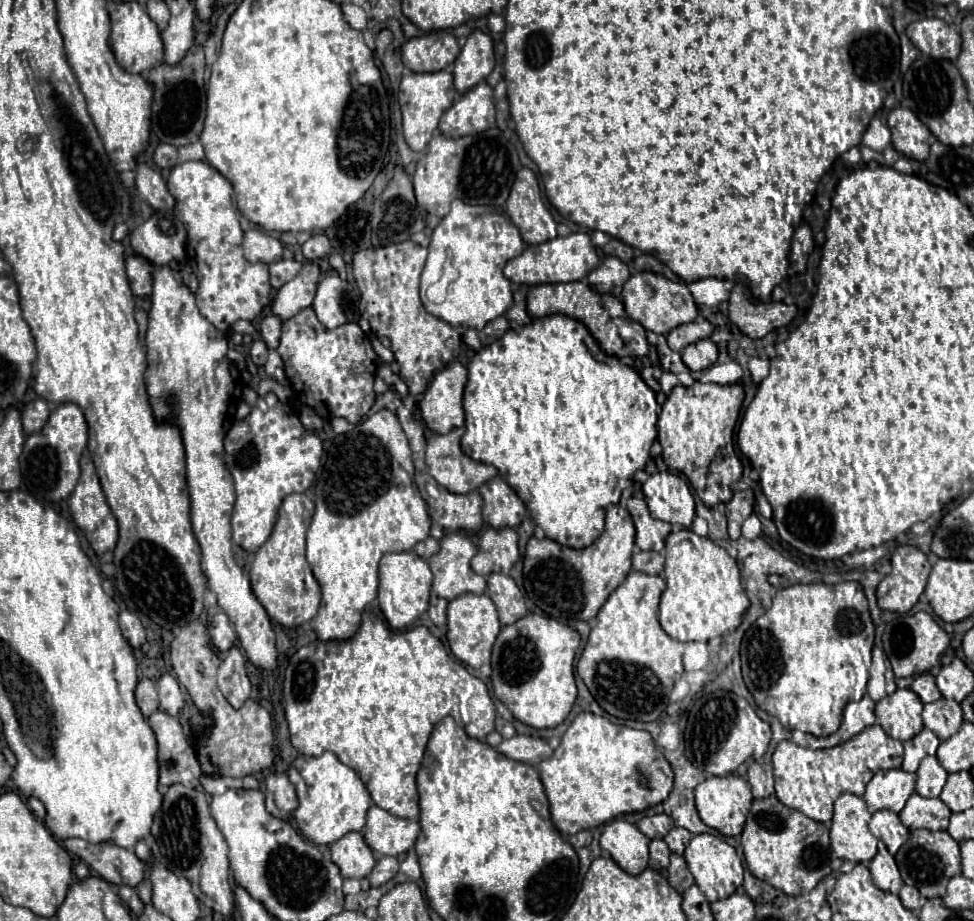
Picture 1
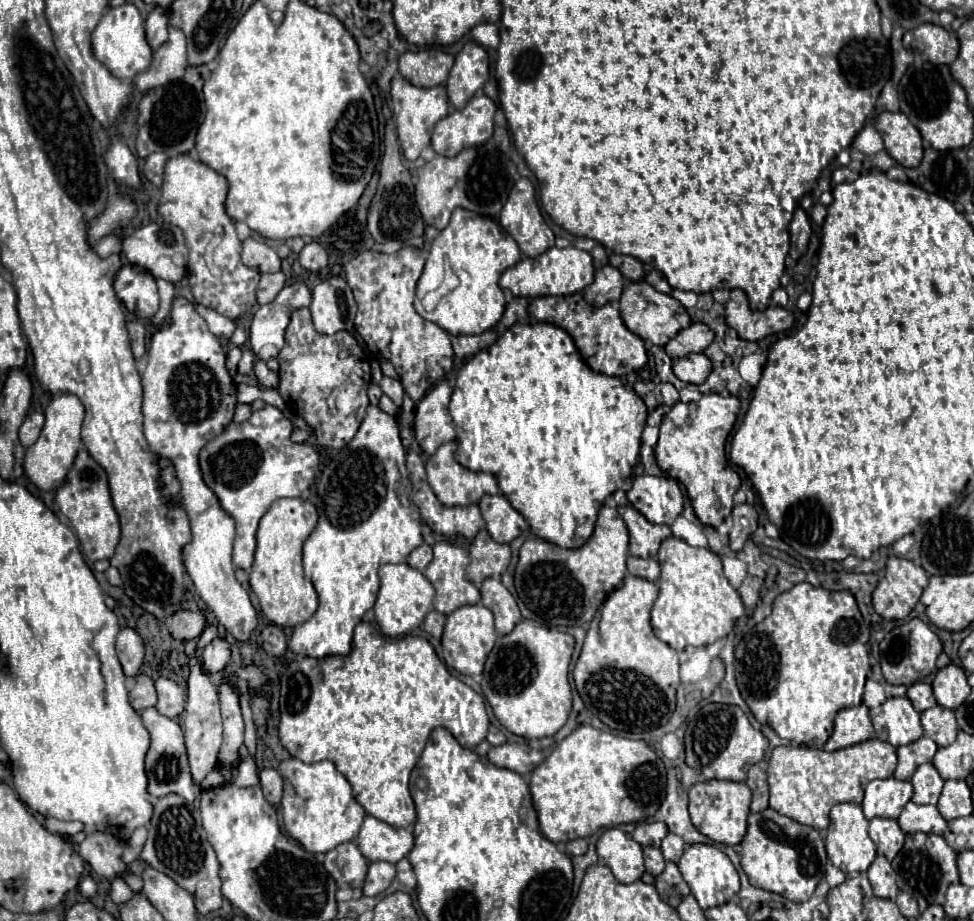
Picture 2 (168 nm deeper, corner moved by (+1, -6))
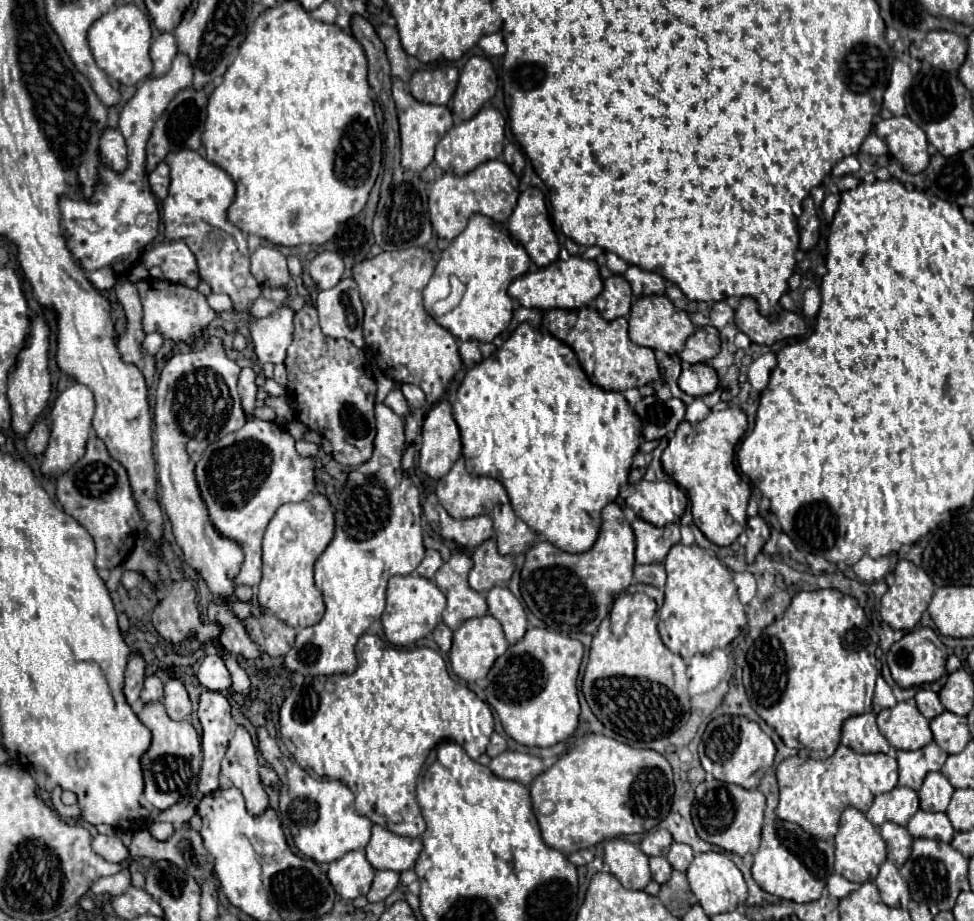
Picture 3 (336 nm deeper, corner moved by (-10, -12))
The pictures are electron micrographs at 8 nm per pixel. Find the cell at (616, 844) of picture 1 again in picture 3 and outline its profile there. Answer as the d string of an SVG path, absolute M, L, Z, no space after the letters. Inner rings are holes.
M608 840L604 848L604 862L608 862L610 872L620 880L624 888L644 890L646 884L652 880L648 856L628 840Z

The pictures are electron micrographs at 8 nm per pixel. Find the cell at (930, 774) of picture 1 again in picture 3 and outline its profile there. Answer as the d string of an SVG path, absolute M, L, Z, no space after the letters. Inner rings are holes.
M932 772L924 778L922 788L918 790L920 808L928 812L946 812L950 798L954 794L954 786L942 772Z

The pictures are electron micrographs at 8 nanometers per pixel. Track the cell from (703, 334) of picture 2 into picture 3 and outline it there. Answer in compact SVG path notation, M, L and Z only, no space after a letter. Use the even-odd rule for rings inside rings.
M714 326L698 328L688 340L686 348L680 352L680 360L686 364L708 362L720 352L720 336Z

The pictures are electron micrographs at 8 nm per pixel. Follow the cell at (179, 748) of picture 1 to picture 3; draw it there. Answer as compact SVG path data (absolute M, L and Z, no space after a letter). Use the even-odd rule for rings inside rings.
M152 702L144 706L138 718L150 728L152 732L152 746L142 756L142 770L144 770L144 798L156 808L166 810L180 802L182 796L192 796L198 788L198 772L200 772L200 736L196 734L194 726L186 720L176 722L166 714L162 702Z

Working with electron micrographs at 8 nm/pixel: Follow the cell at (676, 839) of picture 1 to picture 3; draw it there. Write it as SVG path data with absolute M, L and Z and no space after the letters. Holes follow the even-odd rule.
M674 842L670 852L668 852L668 862L672 864L674 870L680 870L680 872L684 872L690 866L692 858L694 858L694 852L692 852L692 848L688 844Z

